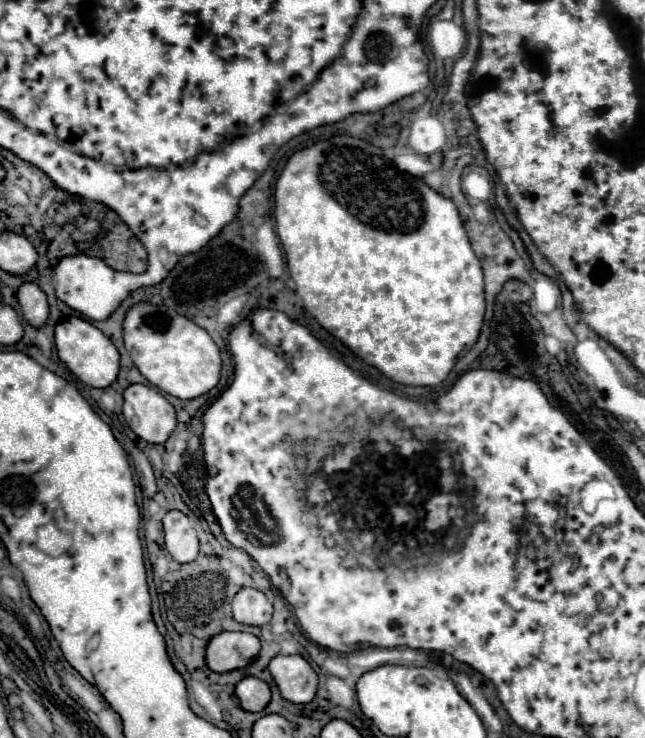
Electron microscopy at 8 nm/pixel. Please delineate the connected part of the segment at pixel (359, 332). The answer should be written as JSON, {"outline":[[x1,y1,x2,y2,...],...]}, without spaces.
{"outline":[[340,136,334,140,322,140,316,142,310,148,304,148,296,152,284,166,274,192,274,218,276,218,276,234,280,236,280,242,286,250,288,260,288,272,290,278,296,284,296,294,302,298,304,308,310,316,318,320,318,324,328,330,334,338,342,340,356,356,360,356,366,364,378,368,384,376,390,380,404,384,404,386,438,386,446,380,454,364,462,354,466,354,478,340,484,314,486,314,486,300,484,300,484,276,480,260,476,258,470,240,466,236,466,230,462,226,462,220,458,216,458,210,452,200,440,196,434,192,424,180,408,176,400,172,390,160,386,160,380,152,380,148,372,146,370,142]]}

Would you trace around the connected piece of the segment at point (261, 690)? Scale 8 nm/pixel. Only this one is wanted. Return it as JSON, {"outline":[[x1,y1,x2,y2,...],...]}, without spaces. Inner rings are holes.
{"outline":[[248,676,236,686,236,698,244,710,262,712,268,706,272,694,270,694,270,686,264,680]]}

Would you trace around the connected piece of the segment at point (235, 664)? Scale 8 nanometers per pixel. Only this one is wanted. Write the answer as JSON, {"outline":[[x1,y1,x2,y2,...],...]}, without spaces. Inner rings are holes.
{"outline":[[222,632,208,642,206,662,214,672,248,666,260,652,260,640,248,632]]}

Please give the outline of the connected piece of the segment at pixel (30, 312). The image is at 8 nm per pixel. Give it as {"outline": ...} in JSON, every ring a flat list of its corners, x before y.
{"outline":[[26,282,18,290,18,302,22,306,22,314,26,322,34,328,40,328,48,320,48,302,46,294,38,288,38,284]]}

